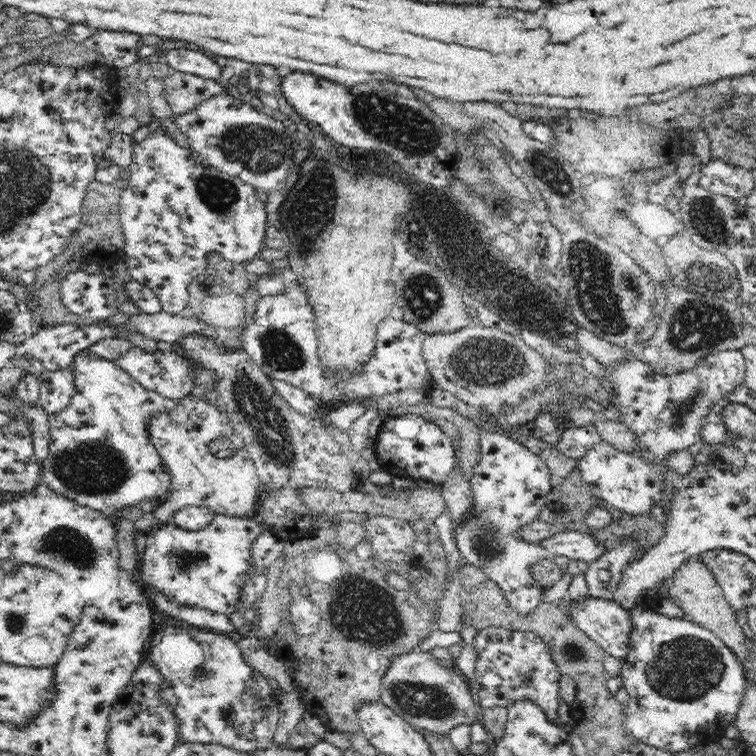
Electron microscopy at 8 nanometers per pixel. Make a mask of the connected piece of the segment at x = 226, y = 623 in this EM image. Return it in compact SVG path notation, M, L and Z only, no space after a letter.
M147 592L147 595L153 608L166 611L168 615L174 618L175 622L180 618L180 620L190 622L190 624L194 624L194 626L212 634L226 635L237 639L243 634L243 630L236 628L226 614L210 612L200 608L176 607L176 605L170 605L170 601L166 601L158 593L151 594L151 592Z

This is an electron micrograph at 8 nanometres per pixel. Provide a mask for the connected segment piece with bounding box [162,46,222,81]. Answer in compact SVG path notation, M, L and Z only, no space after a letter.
M186 46L182 49L172 49L163 54L163 59L173 70L186 72L206 80L217 80L222 74L222 67L196 47Z

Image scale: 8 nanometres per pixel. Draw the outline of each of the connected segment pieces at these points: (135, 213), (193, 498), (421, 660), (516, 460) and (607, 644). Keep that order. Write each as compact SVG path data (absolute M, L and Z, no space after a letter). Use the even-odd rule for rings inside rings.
M147 121L148 136L134 145L134 154L130 164L125 168L130 174L130 180L125 189L122 189L122 231L124 240L124 253L126 253L126 266L130 269L130 274L133 276L133 281L144 284L150 288L160 300L162 311L174 316L187 313L187 302L189 300L189 286L192 284L194 278L201 277L206 273L212 271L212 265L217 259L228 260L234 265L250 262L258 259L258 254L261 250L266 249L266 210L264 210L263 196L258 190L249 184L244 184L238 177L228 176L224 172L220 172L215 168L204 168L200 164L194 164L190 160L190 152L186 152L186 148L180 148L165 130L162 130L164 124L168 121Z
M206 394L185 396L176 400L174 408L154 416L150 421L151 441L158 449L165 466L170 470L173 489L165 501L157 504L154 515L161 524L172 523L174 512L187 508L206 508L212 514L240 519L252 519L258 510L262 495L261 480L256 465L249 453L242 447L243 438L231 424L231 418L225 410L216 406Z
M414 650L395 656L385 672L382 703L394 710L414 729L435 738L449 738L458 727L476 727L483 711L468 678L455 668L438 660L431 652Z
M478 432L475 436L469 435L469 438L470 442L481 449L480 462L471 482L474 508L478 514L457 530L456 544L462 560L480 568L503 589L512 610L526 616L535 611L543 598L543 588L528 573L530 564L553 560L556 556L556 562L568 564L563 572L573 577L587 572L588 567L607 552L606 546L592 532L567 530L562 526L551 539L538 545L514 539L510 532L524 529L532 521L546 516L544 499L555 491L548 476L548 465L508 436L496 432Z
M568 597L570 620L592 640L600 643L607 654L623 659L632 630L630 615L612 599Z

